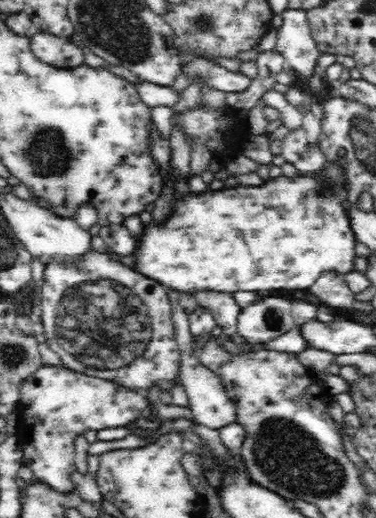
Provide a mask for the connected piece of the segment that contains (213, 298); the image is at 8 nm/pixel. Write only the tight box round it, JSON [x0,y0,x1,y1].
[195,293,241,336]

